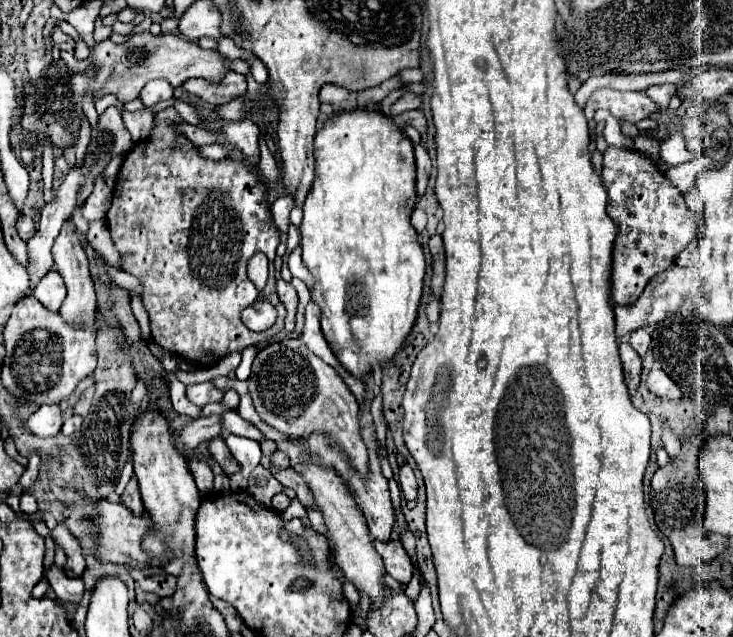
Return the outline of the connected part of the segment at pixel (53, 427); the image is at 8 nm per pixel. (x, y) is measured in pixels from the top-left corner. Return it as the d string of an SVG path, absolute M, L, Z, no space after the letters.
M41 405L37 413L27 419L27 429L37 437L53 437L61 431L63 413L59 405Z

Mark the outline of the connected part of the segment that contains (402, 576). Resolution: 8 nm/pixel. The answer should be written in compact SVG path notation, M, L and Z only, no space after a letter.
M393 529L389 541L375 541L377 553L383 557L385 569L389 571L391 577L395 577L399 583L409 583L413 575L413 565L411 559L405 551L405 547L399 541L397 529Z

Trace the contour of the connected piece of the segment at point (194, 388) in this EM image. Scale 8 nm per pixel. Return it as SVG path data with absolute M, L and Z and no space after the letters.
M211 381L209 383L199 383L199 385L189 385L187 387L187 397L197 405L205 407L207 403L217 403L223 399L223 391L217 389Z

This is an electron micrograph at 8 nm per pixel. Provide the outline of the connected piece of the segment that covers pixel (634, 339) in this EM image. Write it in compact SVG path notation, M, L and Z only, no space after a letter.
M641 329L641 331L633 331L633 335L629 337L629 345L643 357L649 349L649 343L651 343L651 335L649 335L649 329Z

